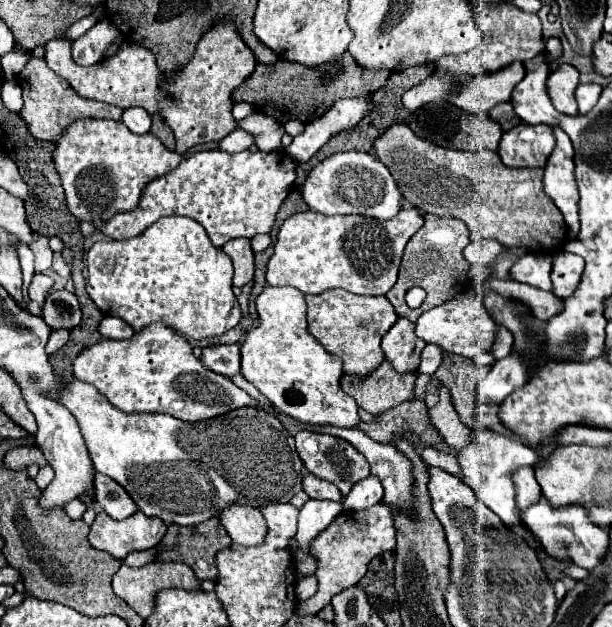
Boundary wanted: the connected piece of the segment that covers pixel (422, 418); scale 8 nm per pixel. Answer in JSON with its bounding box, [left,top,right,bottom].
[358,400,440,446]

